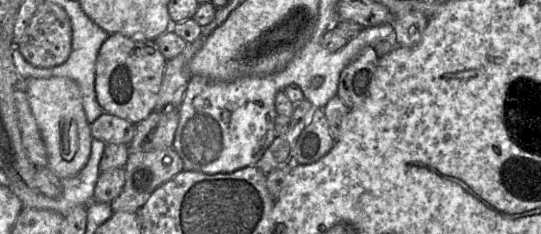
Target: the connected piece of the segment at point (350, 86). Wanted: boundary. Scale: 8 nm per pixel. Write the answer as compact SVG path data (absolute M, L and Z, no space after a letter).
M369 46L341 71L337 96L350 109L361 106L375 91L380 58Z

